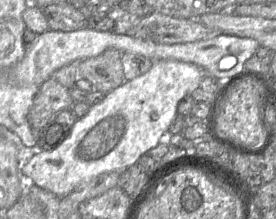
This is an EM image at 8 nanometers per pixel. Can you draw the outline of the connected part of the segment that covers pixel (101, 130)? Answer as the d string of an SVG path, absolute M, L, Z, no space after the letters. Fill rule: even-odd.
M152 60L152 61L153 65L148 72L132 80L125 81L121 86L105 94L105 97L101 103L92 106L89 112L84 117L77 119L68 137L58 147L51 151L37 152L34 155L34 157L30 159L29 162L21 168L21 175L22 178L25 180L25 191L27 184L34 184L54 193L59 198L65 197L68 194L70 194L73 190L75 190L80 184L87 183L101 174L109 172L122 172L126 170L128 167L136 164L138 159L143 154L147 153L149 150L156 147L161 141L166 139L166 137L168 136L168 128L172 121L174 120L174 118L176 117L176 115L178 114L177 107L179 102L187 95L191 95L191 93L196 89L201 80L207 74L201 67L193 63L186 63L176 60Z

